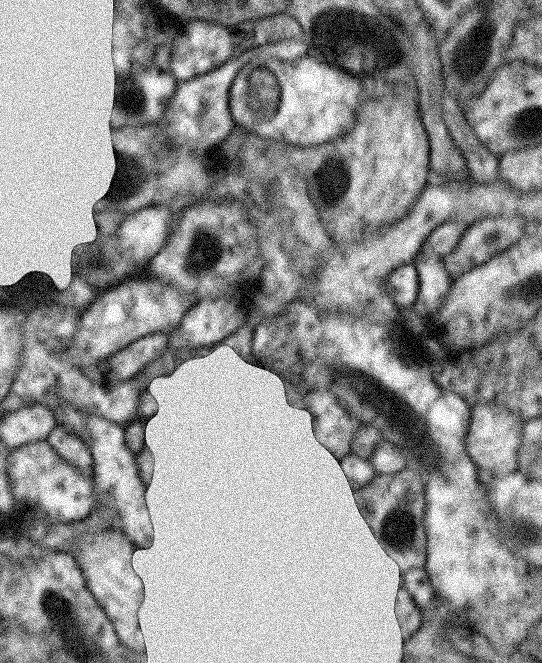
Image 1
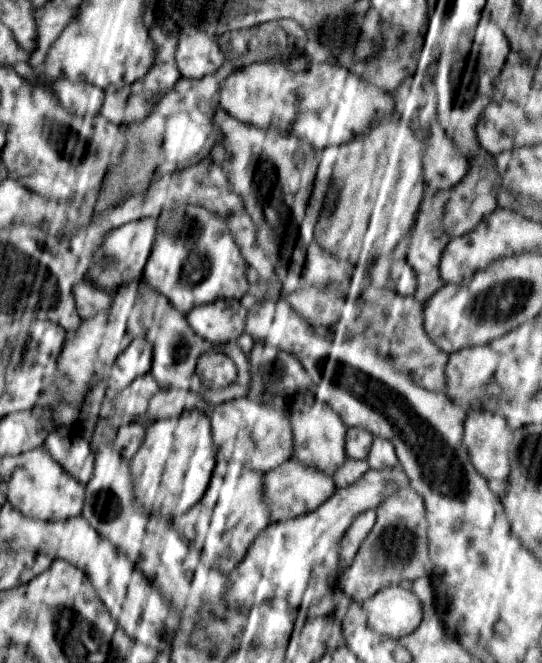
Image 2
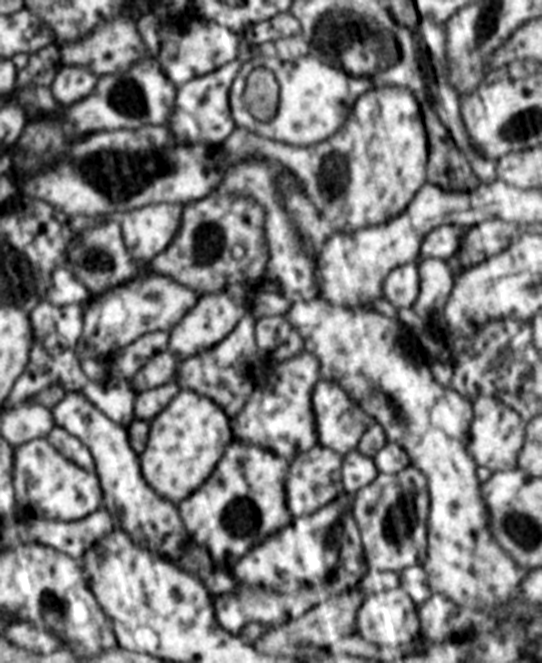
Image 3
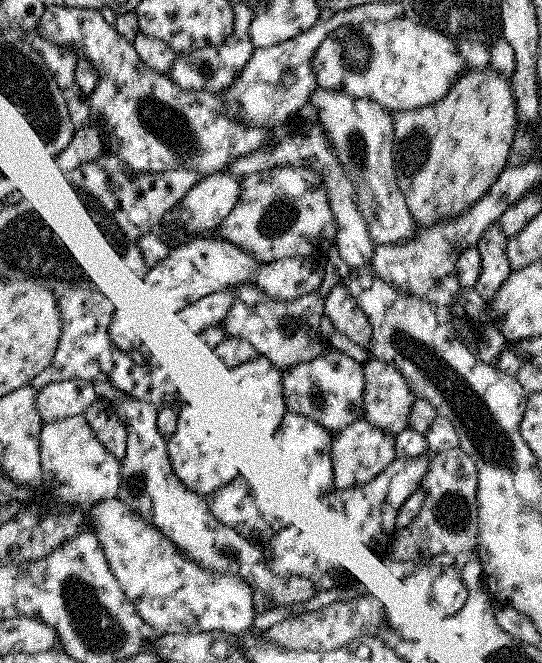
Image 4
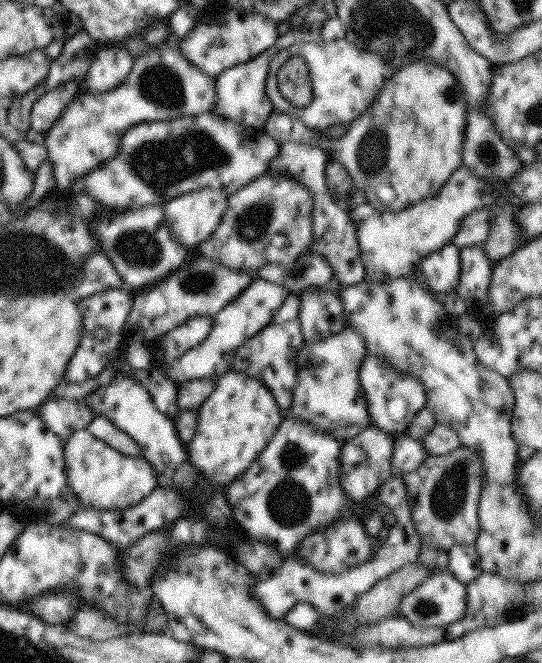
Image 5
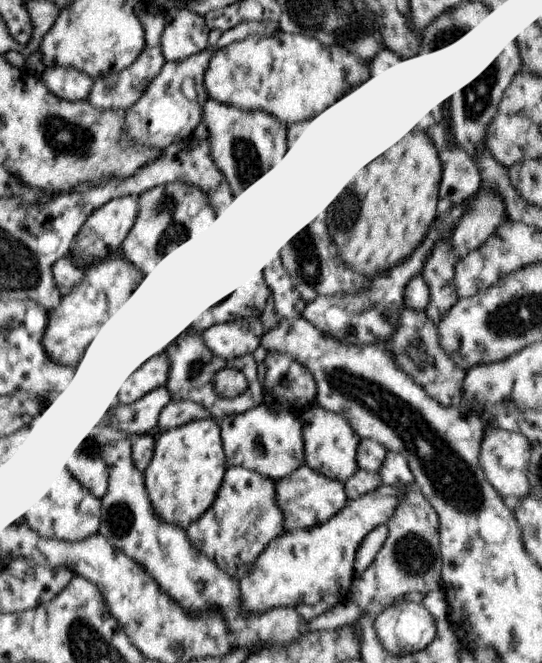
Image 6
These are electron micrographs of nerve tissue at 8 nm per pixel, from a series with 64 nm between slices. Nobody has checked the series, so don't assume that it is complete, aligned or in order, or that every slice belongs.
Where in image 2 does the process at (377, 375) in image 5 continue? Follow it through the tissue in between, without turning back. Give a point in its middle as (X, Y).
(319, 436)

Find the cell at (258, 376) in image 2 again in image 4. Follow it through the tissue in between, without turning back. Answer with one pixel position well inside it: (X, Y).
(341, 308)

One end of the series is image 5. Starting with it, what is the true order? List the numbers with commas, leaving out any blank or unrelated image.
5, 3, 1, 4, 6, 2

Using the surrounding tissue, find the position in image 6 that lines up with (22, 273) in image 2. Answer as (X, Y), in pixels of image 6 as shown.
(3, 253)

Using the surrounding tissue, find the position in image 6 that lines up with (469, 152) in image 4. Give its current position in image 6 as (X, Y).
(404, 194)

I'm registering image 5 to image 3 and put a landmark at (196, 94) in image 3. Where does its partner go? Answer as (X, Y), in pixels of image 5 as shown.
(233, 82)

